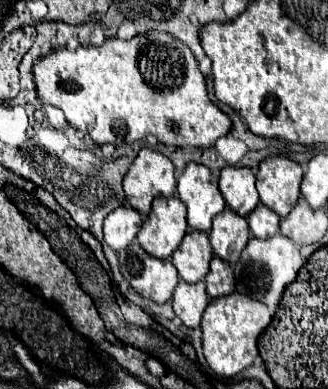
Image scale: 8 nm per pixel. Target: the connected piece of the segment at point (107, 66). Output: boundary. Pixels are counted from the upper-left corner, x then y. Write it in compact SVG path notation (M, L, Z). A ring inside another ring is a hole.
M146 32L132 40L108 38L102 46L80 46L70 52L66 48L54 50L40 58L34 66L34 82L40 102L56 106L64 112L68 124L88 134L98 146L110 142L114 146L142 140L146 134L154 134L166 146L178 148L210 148L220 136L226 136L232 128L230 118L208 98L206 78L198 70L196 58L188 46L176 40L168 32Z

